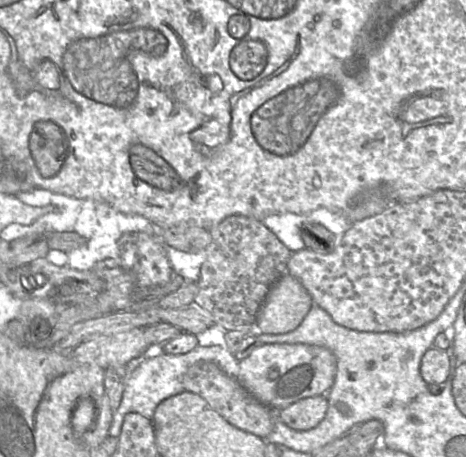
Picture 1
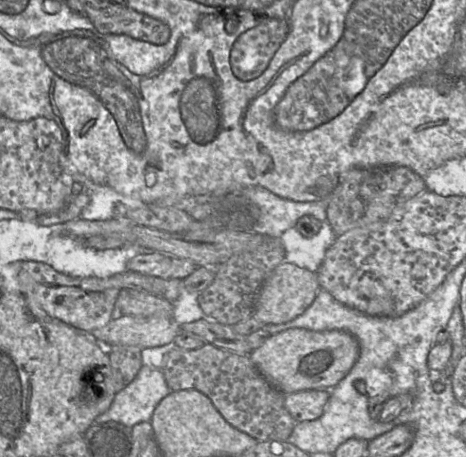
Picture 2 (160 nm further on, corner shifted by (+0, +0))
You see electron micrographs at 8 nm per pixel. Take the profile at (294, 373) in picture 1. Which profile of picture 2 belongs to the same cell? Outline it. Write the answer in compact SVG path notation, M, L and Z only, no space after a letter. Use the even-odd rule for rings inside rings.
M291 328L271 335L249 358L275 388L284 394L336 386L347 376L360 356L360 346L352 334L339 331L313 331Z

